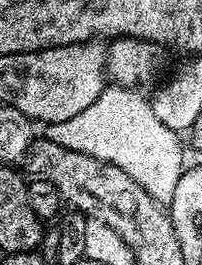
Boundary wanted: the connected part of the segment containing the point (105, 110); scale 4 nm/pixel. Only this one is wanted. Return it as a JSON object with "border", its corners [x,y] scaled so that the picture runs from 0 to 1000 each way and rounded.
{"border":[[[515,325],[515,336],[485,358],[485,374],[441,404],[421,404],[396,430],[361,434],[356,449],[332,449],[317,464],[233,472],[223,517],[332,562],[441,581],[460,596],[500,604],[500,611],[530,611],[530,619],[559,619],[589,638],[609,638],[762,755],[802,774],[827,774],[856,751],[856,732],[876,713],[876,683],[916,634],[906,570],[886,532],[891,513],[881,498],[797,464],[797,453],[767,438],[743,377],[728,366],[718,374],[688,351],[703,347],[609,325]]]}

